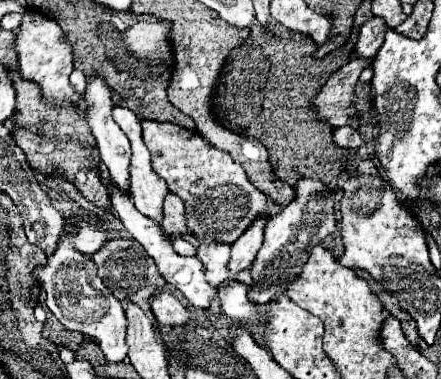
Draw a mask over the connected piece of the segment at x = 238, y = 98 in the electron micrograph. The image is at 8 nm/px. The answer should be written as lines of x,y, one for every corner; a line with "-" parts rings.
256,21
250,27
250,41
244,41
244,45
232,51
230,57
226,59
226,65
216,89
214,113
228,129
260,139
270,153
270,163
274,173
290,187
294,187
296,181
302,177
316,177
328,183
328,187
336,189
336,181
346,167
348,153
352,153
352,149
342,149
334,143
332,137
336,129
332,125
326,125
326,121
322,121
314,113
314,97
318,95
318,89
322,89
322,85
330,79
330,75
354,55
356,39
358,39
358,31
352,33
352,37
340,49
328,53
322,59
314,59
316,45
312,43
310,37
302,33
294,33
284,25
280,25
278,21
274,21
272,27
262,27

